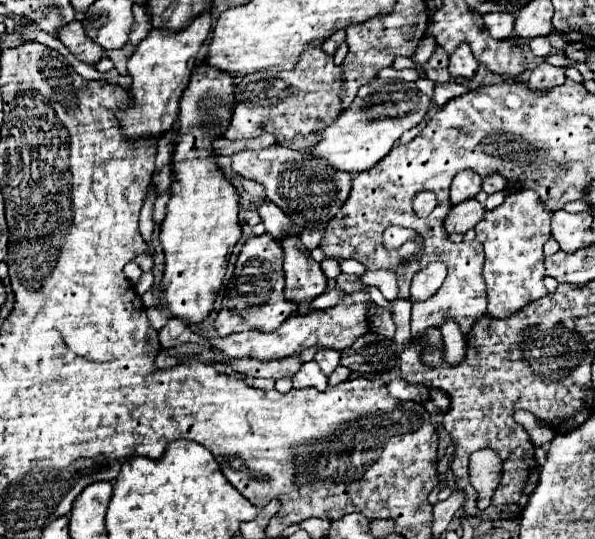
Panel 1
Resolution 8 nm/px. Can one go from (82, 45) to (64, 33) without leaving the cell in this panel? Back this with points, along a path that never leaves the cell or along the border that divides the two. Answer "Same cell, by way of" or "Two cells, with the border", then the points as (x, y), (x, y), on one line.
Same cell, by way of (77, 50)

